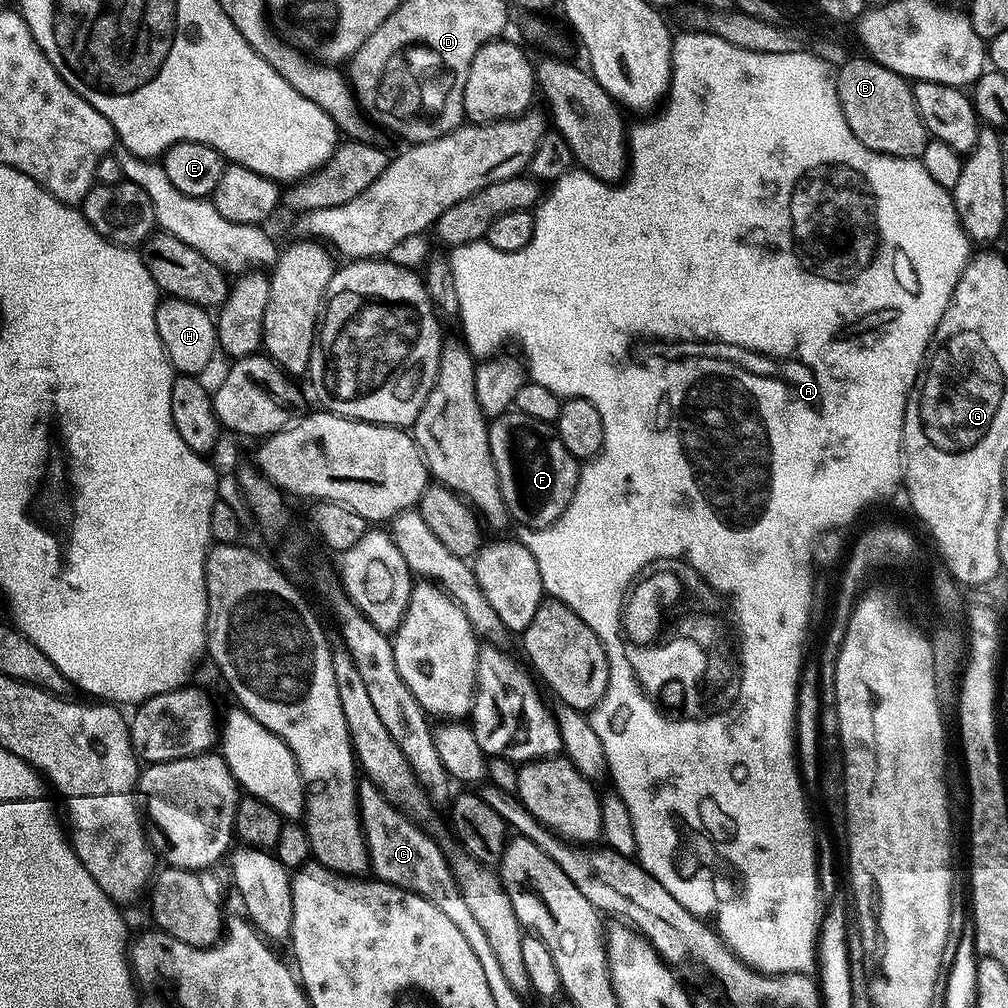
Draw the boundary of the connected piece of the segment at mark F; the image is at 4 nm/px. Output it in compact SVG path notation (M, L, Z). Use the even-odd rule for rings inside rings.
M515 410L504 412L489 423L488 441L509 517L528 530L548 528L574 498L581 469L576 457L562 446L553 425Z

